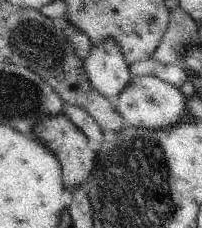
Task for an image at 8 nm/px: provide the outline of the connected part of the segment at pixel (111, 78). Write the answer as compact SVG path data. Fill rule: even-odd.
M105 40L103 44L94 46L86 64L93 86L118 103L133 80L125 48L121 48L117 40Z

